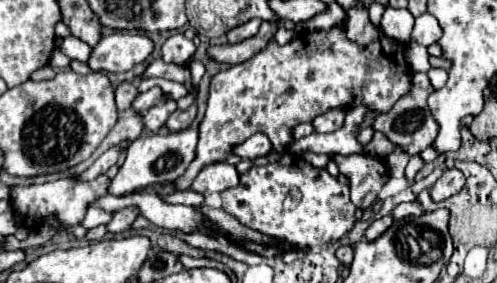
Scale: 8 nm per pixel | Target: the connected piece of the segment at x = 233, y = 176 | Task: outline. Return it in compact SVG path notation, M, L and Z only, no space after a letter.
M215 163L215 165L205 165L201 169L201 173L191 183L191 189L199 191L207 197L211 193L221 193L221 191L237 187L237 185L239 185L239 175L237 175L235 167L229 163Z

